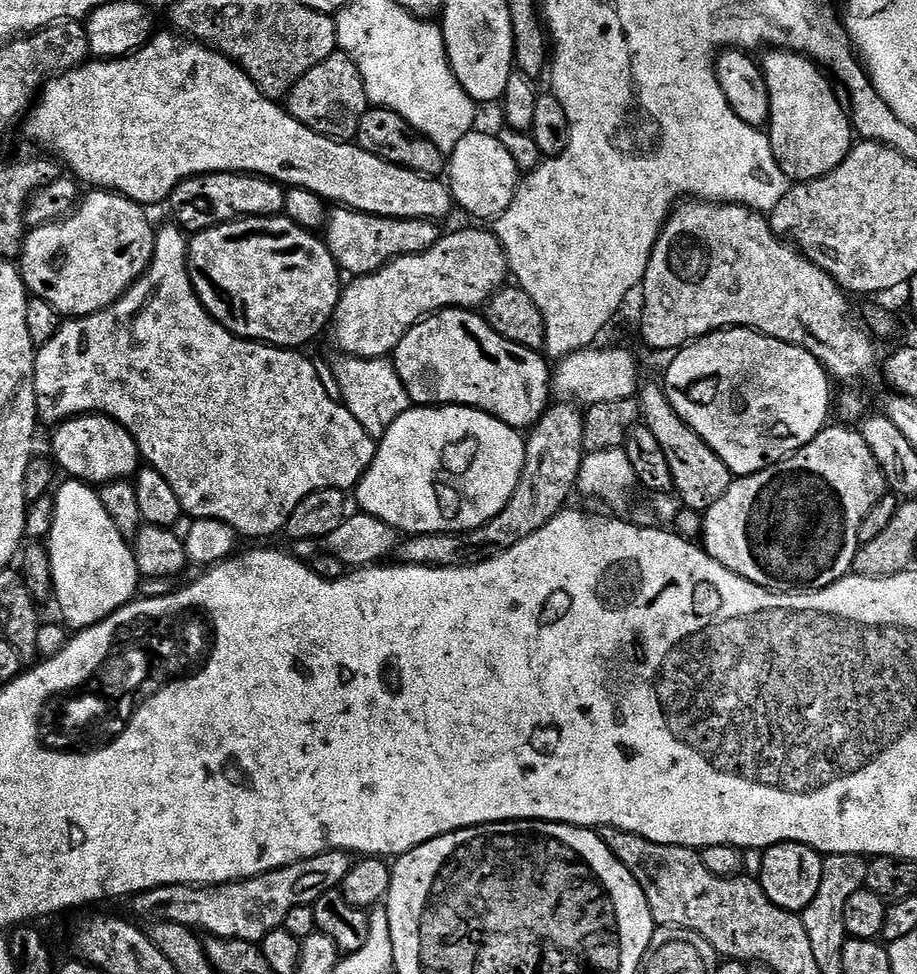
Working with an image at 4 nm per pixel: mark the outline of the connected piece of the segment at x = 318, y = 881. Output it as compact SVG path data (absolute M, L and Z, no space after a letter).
M323 852L314 858L306 858L302 862L288 864L284 868L255 876L249 880L239 880L229 884L209 884L207 886L171 884L154 890L137 892L135 896L127 901L127 904L129 910L137 916L137 918L135 917L137 921L148 920L149 925L174 922L218 940L238 939L244 940L246 943L256 944L264 940L266 934L270 934L275 928L281 927L286 914L290 914L290 910L294 910L303 904L311 905L324 892L339 889L353 863L353 857L347 852Z

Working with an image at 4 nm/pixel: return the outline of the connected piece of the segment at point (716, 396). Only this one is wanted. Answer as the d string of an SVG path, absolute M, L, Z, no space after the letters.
M726 328L718 332L712 332L708 336L701 336L699 340L693 340L692 343L684 345L675 353L676 356L668 364L668 373L662 379L662 387L668 394L668 403L674 406L676 413L688 423L704 441L722 458L722 462L732 472L733 477L739 478L749 476L755 472L760 472L772 464L797 452L799 448L804 448L814 437L823 430L829 423L828 420L828 383L830 377L824 368L804 348L799 348L793 344L782 342L778 338L763 336L751 328Z

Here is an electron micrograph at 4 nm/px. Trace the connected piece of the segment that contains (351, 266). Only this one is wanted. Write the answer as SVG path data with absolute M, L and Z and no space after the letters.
M336 206L327 213L326 243L341 273L355 278L378 271L397 256L412 256L433 248L442 232L430 220L395 220L389 216L371 216L352 208Z

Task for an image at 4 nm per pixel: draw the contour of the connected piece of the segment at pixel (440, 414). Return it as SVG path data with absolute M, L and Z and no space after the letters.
M446 404L443 406L412 406L407 412L403 412L386 430L384 436L379 437L376 445L376 457L371 466L366 470L366 474L361 478L359 484L354 489L354 495L360 505L359 511L370 514L382 522L386 522L391 528L396 529L401 534L409 537L425 536L435 532L469 532L486 522L490 522L500 513L510 502L514 490L520 481L520 475L524 469L524 446L526 440L517 429L510 427L506 422L494 418L477 408L464 408L461 404Z

